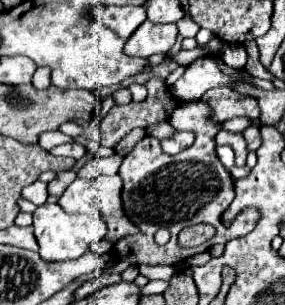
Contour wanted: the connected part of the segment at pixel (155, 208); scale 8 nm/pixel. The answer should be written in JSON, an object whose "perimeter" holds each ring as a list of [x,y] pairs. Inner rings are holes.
{"perimeter":[[[202,101],[178,105],[172,113],[169,122],[177,129],[192,129],[196,133],[196,143],[178,155],[166,155],[156,137],[144,137],[136,143],[134,151],[124,157],[120,167],[120,177],[124,179],[122,201],[124,211],[134,225],[138,225],[140,233],[130,235],[114,243],[114,253],[118,259],[126,259],[132,265],[178,265],[184,259],[190,259],[196,253],[210,249],[214,244],[226,244],[228,241],[250,233],[260,219],[260,211],[250,207],[240,211],[230,227],[222,225],[222,213],[234,199],[234,179],[224,169],[220,159],[216,157],[216,133],[222,129],[218,121],[212,121],[212,111]],[[196,223],[210,223],[216,229],[216,235],[206,245],[200,247],[180,247],[178,233],[184,227]],[[158,229],[170,229],[172,239],[168,245],[158,245],[154,235]]]}

